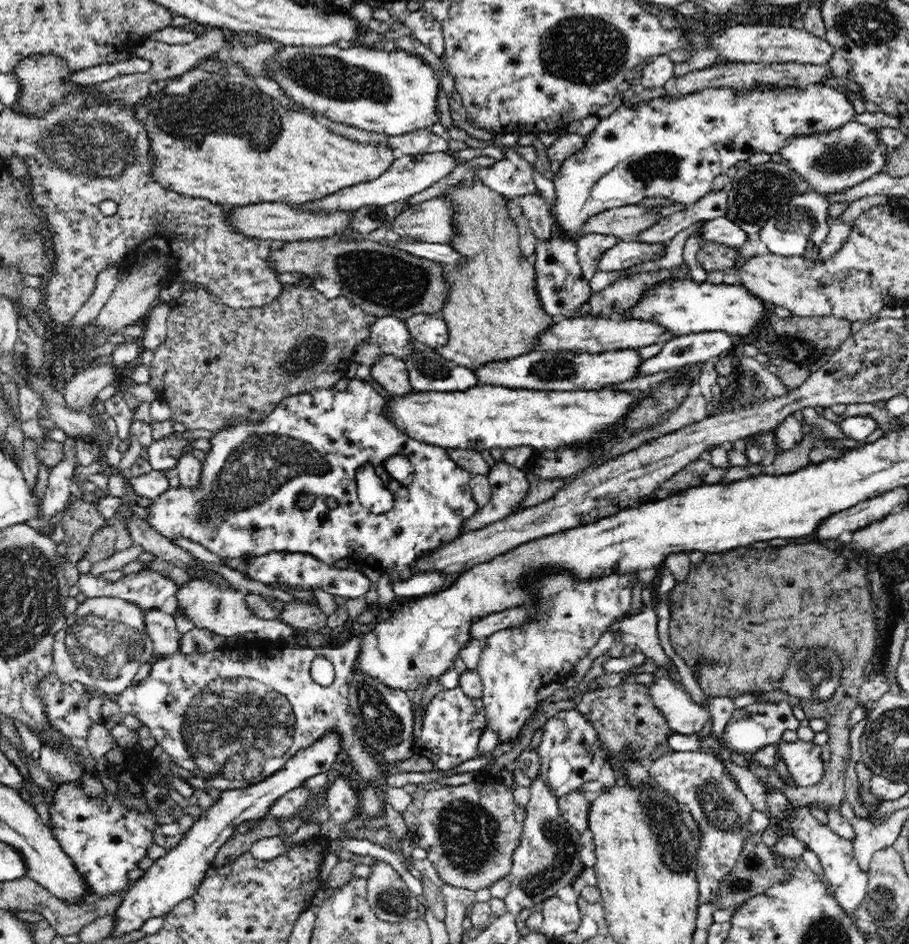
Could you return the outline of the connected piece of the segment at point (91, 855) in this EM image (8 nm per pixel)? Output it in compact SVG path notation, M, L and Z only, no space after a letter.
M80 779L68 784L58 784L54 790L54 802L49 805L52 820L50 831L58 839L58 843L62 844L62 849L72 857L74 865L89 884L88 894L82 896L84 900L78 900L76 905L93 903L100 897L128 887L128 872L134 870L137 864L147 857L148 846L154 843L154 832L160 833L158 821L151 808L147 806L147 811L141 812L117 803L118 797L124 794L142 798L117 785L118 796L106 793L103 798L86 795Z

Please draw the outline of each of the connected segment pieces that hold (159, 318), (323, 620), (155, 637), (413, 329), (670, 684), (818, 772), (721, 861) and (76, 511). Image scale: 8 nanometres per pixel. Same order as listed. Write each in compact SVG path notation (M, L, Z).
M158 301L147 313L147 317L142 323L144 332L140 338L144 351L154 352L166 342L167 316L170 310L171 308L166 301Z
M290 603L280 614L280 618L290 627L318 633L318 629L327 627L327 617L317 606Z
M153 609L145 612L146 630L153 642L153 649L160 657L180 653L180 633L175 625L175 618Z
M414 314L404 318L404 323L414 340L436 350L449 344L448 327L439 314Z
M658 666L654 673L657 677L657 682L651 686L646 685L649 688L649 696L652 696L654 705L662 711L662 715L666 716L666 721L670 724L670 729L678 734L696 734L704 728L704 724L711 718L709 708L706 704L695 703L691 697L685 692L683 686L674 683L672 675L665 666Z
M798 738L795 742L780 742L778 752L796 786L814 786L822 780L825 762L820 755L822 754L820 745Z
M672 752L662 756L648 770L657 786L670 793L678 802L687 806L700 825L704 836L698 842L698 868L696 872L702 902L714 904L720 882L732 872L743 849L750 813L754 810L747 796L728 775L725 766L713 753Z
M74 502L74 508L64 510L61 524L65 532L65 543L68 546L68 559L71 563L78 563L80 559L87 557L92 536L101 531L108 522L98 512L96 502Z

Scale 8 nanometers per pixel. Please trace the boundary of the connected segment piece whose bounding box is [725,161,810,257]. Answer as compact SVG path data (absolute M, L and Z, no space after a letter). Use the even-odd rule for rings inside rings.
M773 161L758 165L746 165L739 167L732 181L732 188L727 192L726 217L730 219L740 230L746 231L746 242L740 248L742 257L752 255L764 256L768 254L768 247L759 240L759 231L766 224L773 210L787 205L796 196L808 194L807 183L786 166L786 163Z

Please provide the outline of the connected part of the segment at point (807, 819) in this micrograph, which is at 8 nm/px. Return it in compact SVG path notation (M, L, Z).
M799 805L794 816L790 816L791 826L794 833L792 834L798 840L801 840L806 848L815 852L821 862L824 870L825 878L829 882L829 889L832 895L840 903L850 918L853 918L853 912L862 902L867 891L869 876L864 872L857 863L854 851L853 842L838 836L827 825L822 825L817 818L812 816L812 810L804 805Z

